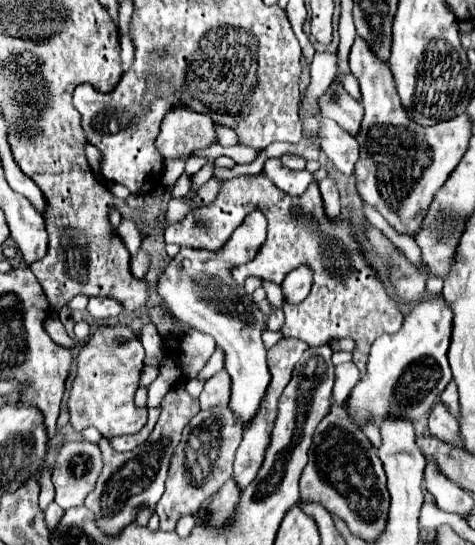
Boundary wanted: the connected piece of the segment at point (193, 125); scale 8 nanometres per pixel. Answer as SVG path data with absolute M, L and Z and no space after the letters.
M170 109L162 121L156 147L164 159L188 157L194 149L204 149L216 143L216 131L210 117L192 109Z

